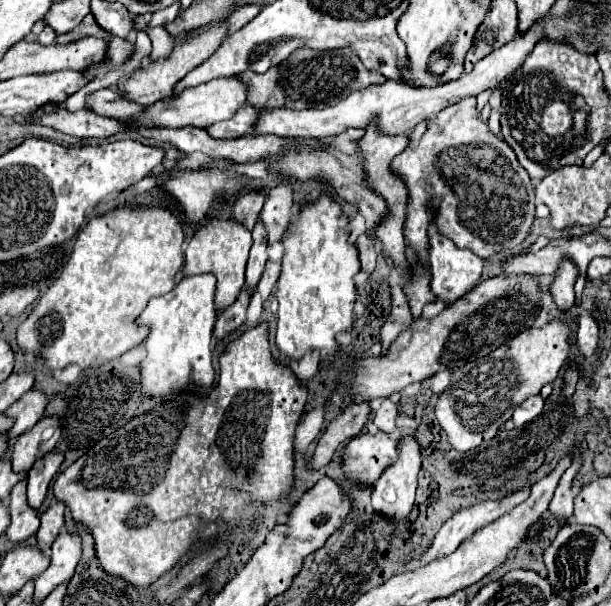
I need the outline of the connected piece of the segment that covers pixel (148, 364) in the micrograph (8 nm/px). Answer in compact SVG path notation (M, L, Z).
M214 274L184 276L174 290L148 302L146 310L138 318L138 322L150 326L150 334L144 340L148 354L140 364L142 394L172 396L186 388L190 382L198 386L212 384L212 330L216 322L214 290Z

